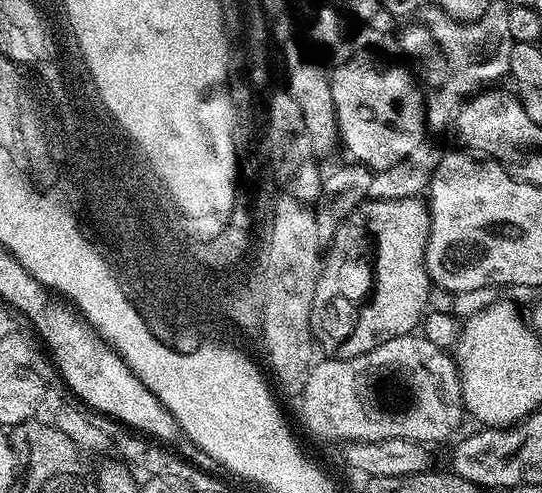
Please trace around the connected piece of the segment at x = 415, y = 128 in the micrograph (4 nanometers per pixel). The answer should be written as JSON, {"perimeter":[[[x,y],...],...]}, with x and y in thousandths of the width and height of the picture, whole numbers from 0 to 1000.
{"perimeter":[[[648,114],[609,148],[624,278],[651,325],[681,343],[708,345],[738,331],[788,276],[786,211],[764,156],[742,132],[697,116]]]}

